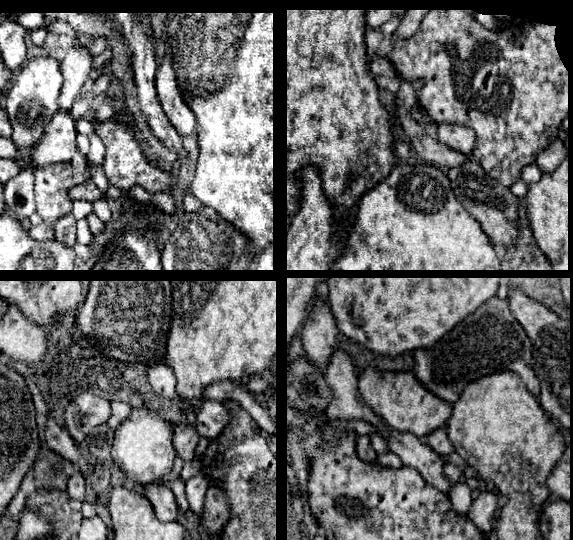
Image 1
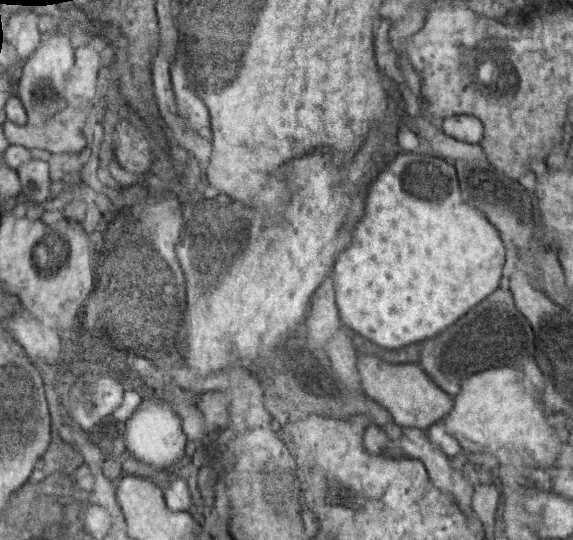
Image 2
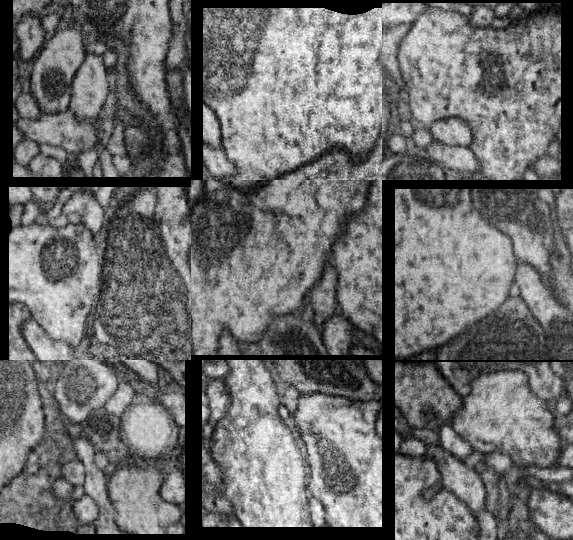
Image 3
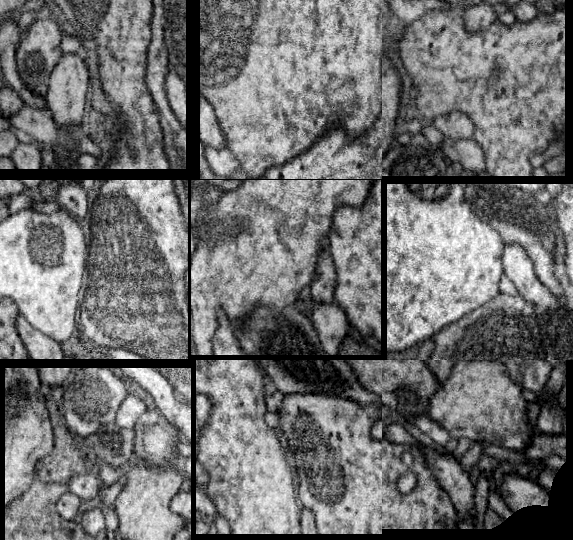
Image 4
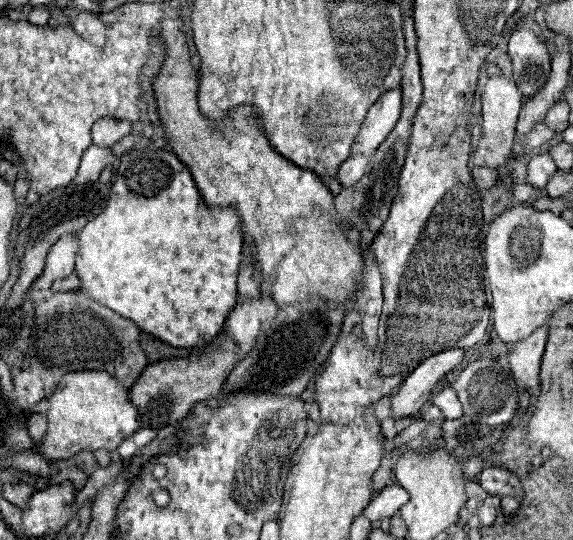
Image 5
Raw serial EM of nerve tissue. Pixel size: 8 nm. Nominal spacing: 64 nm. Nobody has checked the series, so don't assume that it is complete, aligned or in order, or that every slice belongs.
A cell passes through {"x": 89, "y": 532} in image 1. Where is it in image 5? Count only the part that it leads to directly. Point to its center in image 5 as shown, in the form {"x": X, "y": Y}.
{"x": 490, "y": 508}

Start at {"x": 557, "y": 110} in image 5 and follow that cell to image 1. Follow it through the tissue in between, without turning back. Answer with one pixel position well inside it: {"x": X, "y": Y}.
{"x": 1, "y": 122}

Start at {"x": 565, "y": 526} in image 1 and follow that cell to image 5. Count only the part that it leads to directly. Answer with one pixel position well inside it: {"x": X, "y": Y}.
{"x": 49, "y": 509}

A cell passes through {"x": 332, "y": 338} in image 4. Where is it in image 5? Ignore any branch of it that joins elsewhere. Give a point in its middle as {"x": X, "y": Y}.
{"x": 247, "y": 319}

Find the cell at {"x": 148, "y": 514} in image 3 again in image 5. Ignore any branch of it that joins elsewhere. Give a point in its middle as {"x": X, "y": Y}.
{"x": 435, "y": 481}

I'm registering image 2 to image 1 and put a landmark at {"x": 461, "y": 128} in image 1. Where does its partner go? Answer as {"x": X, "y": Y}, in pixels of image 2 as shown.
{"x": 467, "y": 118}

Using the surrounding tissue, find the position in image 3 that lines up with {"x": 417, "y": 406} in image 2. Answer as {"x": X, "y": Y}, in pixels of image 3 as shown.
{"x": 429, "y": 407}

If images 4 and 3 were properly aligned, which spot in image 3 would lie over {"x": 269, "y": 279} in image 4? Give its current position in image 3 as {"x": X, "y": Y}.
{"x": 269, "y": 280}

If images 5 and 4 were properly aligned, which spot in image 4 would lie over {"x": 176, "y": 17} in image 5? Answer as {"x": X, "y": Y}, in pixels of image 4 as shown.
{"x": 387, "y": 13}

